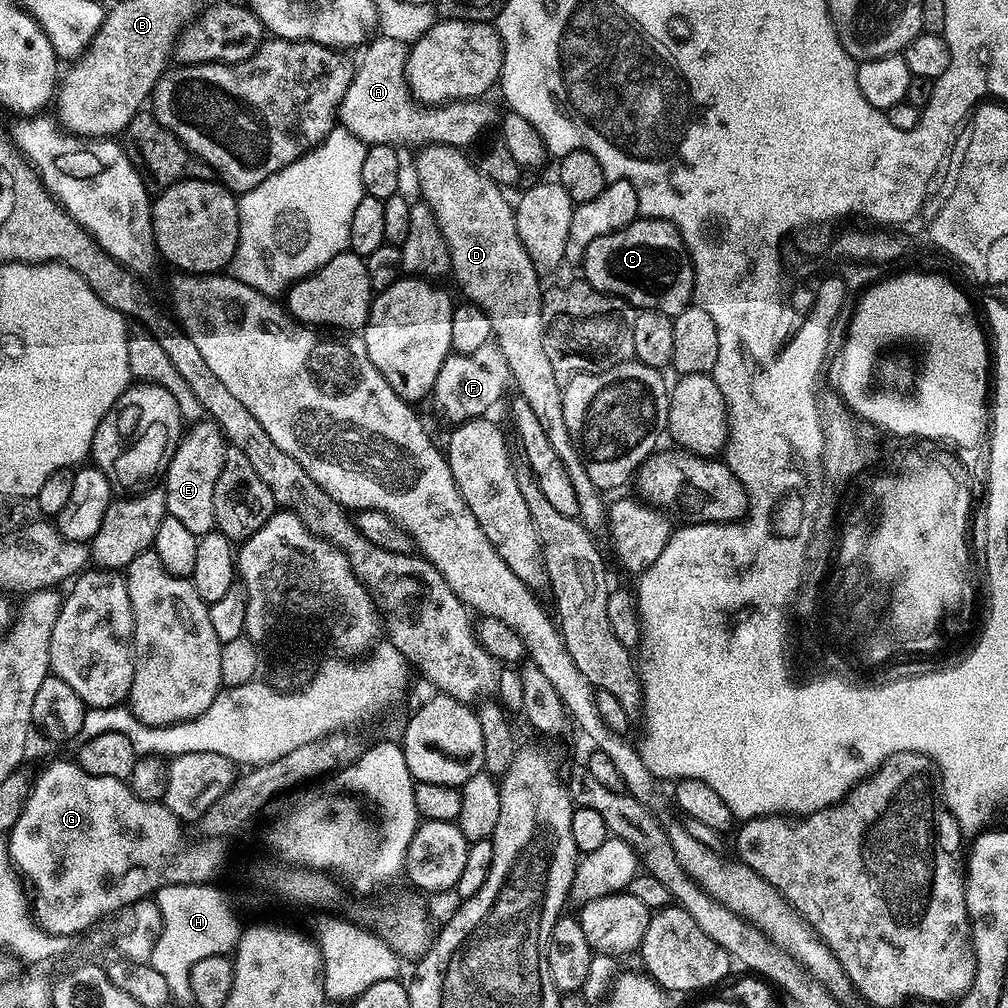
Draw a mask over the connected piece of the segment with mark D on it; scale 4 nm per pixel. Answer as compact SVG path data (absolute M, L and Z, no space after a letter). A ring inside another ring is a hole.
M429 143L416 156L416 180L420 183L423 203L430 206L434 218L438 218L438 226L442 230L442 238L446 238L446 246L450 250L452 259L451 275L456 276L460 288L465 292L471 303L477 304L490 318L494 342L500 347L500 353L508 363L508 375L514 388L517 388L519 399L534 410L538 423L546 433L550 446L554 446L554 454L562 462L562 466L570 474L570 482L574 482L574 494L578 497L579 521L589 532L599 533L606 524L606 500L603 500L601 489L590 482L590 474L586 474L586 466L570 438L570 430L566 430L564 417L564 390L558 373L546 358L544 345L544 315L542 314L542 287L540 288L541 273L536 271L534 262L530 262L530 254L522 246L518 238L516 213L513 205L508 204L504 197L505 189L486 178L475 163L472 164L464 157L465 153L459 148L452 148L449 144Z

